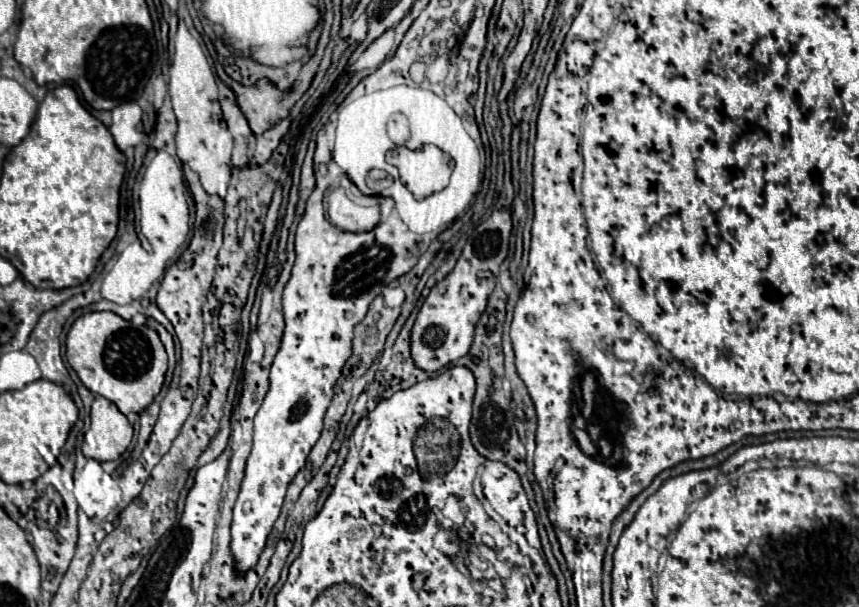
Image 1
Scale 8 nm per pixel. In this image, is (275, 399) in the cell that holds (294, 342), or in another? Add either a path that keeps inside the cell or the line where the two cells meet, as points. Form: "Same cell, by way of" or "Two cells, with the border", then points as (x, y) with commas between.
Same cell, by way of (283, 358), (282, 398)

